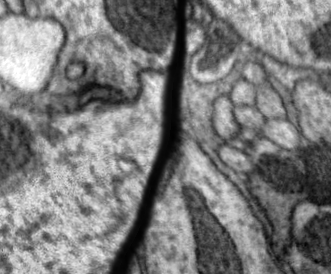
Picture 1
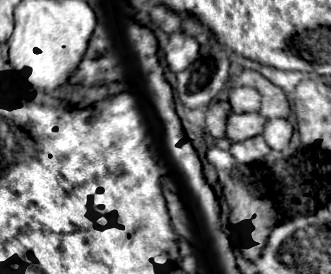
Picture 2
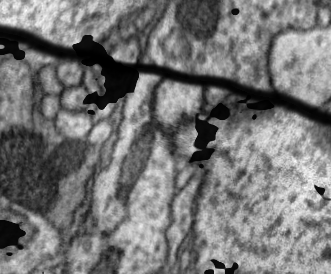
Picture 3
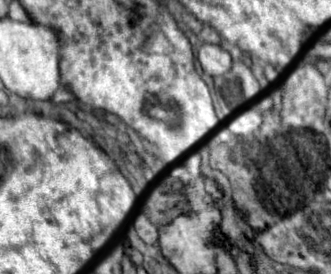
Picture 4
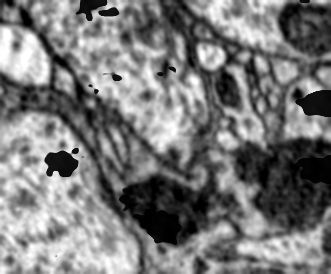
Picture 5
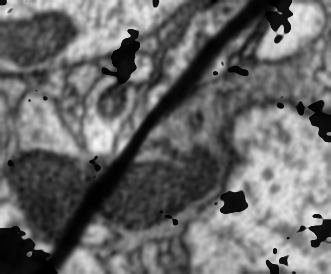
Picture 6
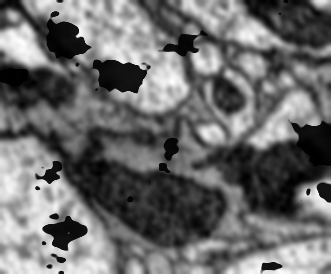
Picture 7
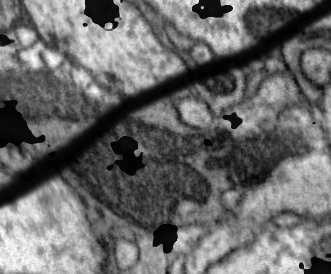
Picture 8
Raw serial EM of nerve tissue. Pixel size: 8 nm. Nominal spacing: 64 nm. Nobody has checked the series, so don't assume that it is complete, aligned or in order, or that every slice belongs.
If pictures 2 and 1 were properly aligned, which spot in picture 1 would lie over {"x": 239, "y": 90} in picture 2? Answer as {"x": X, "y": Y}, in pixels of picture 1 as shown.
{"x": 241, "y": 79}

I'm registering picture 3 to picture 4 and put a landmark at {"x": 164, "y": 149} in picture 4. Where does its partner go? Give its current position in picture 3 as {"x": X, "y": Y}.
{"x": 179, "y": 133}

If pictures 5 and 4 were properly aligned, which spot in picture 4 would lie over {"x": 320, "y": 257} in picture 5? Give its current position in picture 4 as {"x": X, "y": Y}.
{"x": 310, "y": 250}

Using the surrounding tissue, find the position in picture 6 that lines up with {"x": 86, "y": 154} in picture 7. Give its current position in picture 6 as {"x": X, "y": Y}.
{"x": 230, "y": 141}

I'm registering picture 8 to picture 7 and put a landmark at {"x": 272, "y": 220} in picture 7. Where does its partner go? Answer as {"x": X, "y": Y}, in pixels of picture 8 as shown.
{"x": 264, "y": 206}

